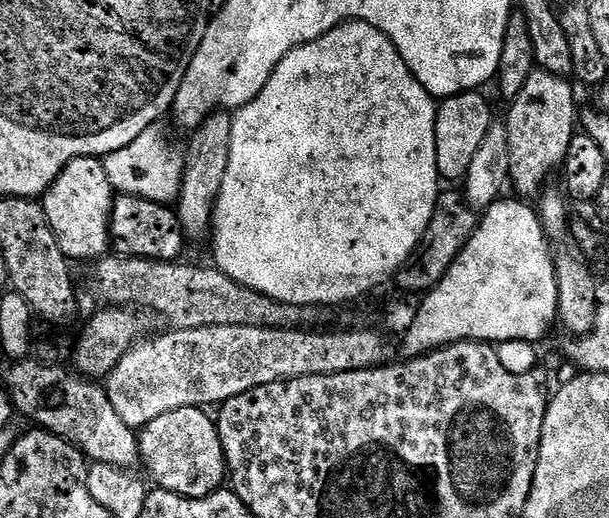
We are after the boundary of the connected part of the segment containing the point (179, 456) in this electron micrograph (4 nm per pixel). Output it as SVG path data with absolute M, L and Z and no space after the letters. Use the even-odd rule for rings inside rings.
M196 406L176 408L176 412L164 412L164 416L156 416L156 420L141 427L138 456L157 489L192 499L207 498L223 489L228 478L225 452L215 419L206 414L205 409Z

